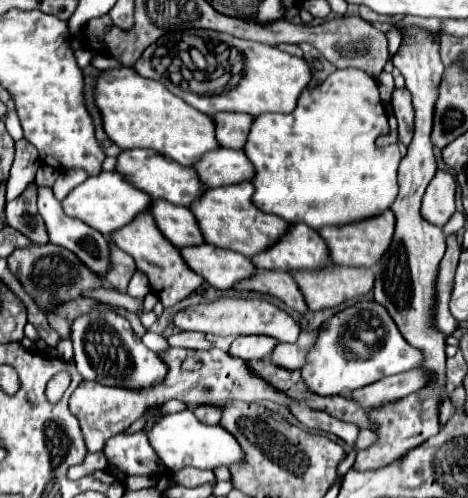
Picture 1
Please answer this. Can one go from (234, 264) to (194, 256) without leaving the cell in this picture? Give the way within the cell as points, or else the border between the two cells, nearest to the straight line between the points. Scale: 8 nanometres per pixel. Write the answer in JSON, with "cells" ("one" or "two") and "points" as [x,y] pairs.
{"cells":"one","points":[[214,261]]}

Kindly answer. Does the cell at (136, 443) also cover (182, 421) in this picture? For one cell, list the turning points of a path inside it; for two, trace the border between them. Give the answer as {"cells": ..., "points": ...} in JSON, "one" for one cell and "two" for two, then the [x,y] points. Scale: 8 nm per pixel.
{"cells":"two","points":[[164,416],[159,421],[156,421],[156,424],[152,425],[152,429],[148,431],[148,439],[151,441],[151,446],[155,449],[157,455]]}

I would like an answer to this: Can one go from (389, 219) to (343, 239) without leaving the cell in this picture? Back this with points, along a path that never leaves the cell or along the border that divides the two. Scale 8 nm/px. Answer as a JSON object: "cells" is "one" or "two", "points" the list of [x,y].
{"cells":"one","points":[[366,236]]}

